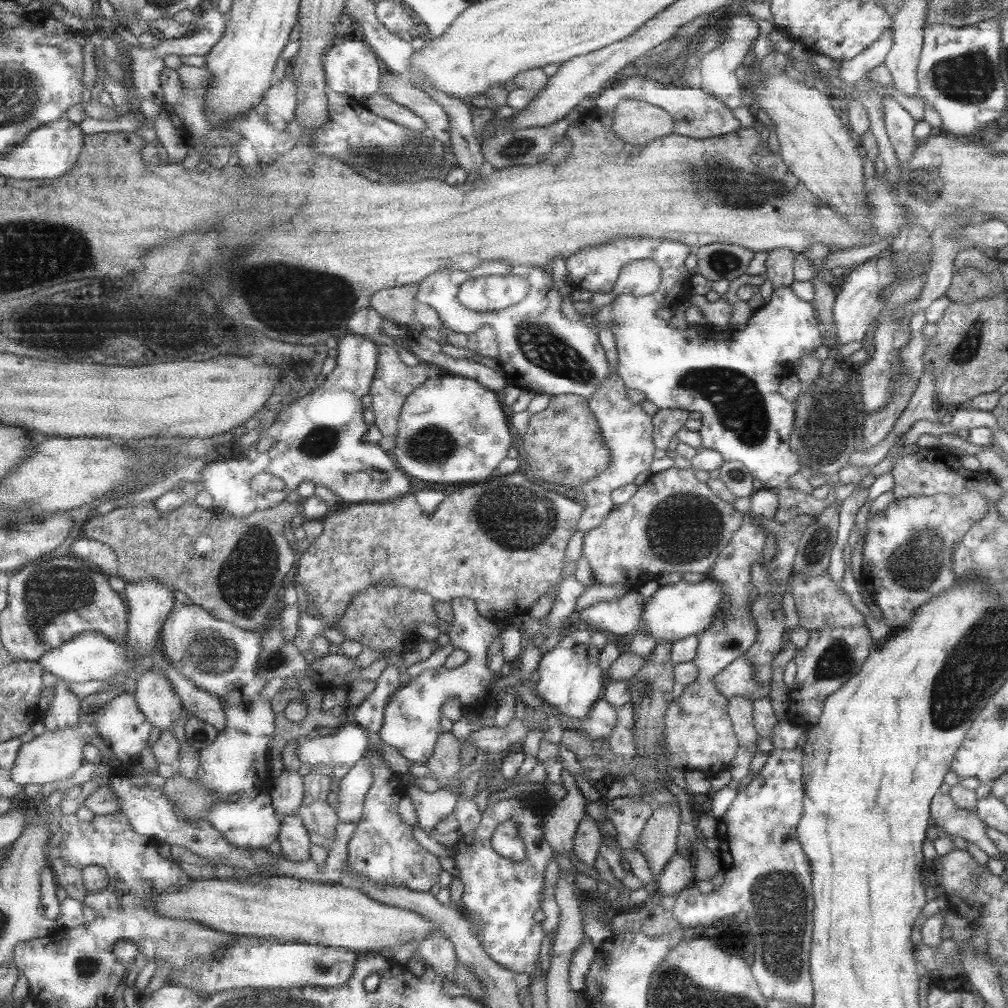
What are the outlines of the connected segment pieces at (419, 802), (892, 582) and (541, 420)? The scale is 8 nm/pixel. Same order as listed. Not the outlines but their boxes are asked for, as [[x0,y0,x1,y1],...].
[[407,784,459,834],[857,491,991,626],[523,394,612,490]]

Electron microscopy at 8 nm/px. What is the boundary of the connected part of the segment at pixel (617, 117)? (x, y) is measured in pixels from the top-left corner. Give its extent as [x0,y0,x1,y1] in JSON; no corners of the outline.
[613,99,676,146]

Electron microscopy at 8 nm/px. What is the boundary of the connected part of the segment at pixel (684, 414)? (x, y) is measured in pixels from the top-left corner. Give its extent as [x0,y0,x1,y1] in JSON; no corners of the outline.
[653,409,689,450]

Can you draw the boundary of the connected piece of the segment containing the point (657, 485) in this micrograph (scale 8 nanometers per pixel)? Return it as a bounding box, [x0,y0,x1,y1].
[583,468,743,590]

